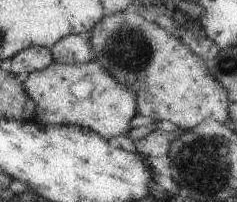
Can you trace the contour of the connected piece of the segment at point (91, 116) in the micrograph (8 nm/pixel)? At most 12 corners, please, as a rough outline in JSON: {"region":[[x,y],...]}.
{"region":[[93,60],[20,78],[33,121],[106,140],[136,114],[131,90]]}

